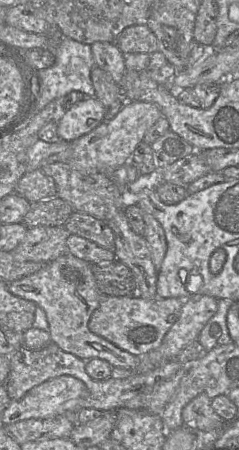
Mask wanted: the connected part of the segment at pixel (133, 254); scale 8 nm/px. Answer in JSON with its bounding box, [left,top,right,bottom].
[106,211,158,299]

